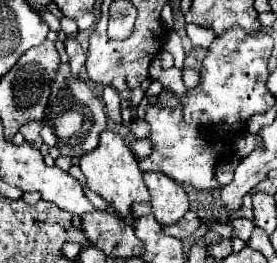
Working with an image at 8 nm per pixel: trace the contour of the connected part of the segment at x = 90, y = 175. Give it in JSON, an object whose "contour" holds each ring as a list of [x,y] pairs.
{"contour":[[[104,131],[104,135],[100,135],[100,145],[96,147],[96,151],[90,151],[88,155],[80,157],[80,169],[86,175],[88,189],[106,199],[122,219],[132,217],[132,203],[150,201],[150,193],[144,185],[136,155],[130,151],[128,143],[112,131]]]}

